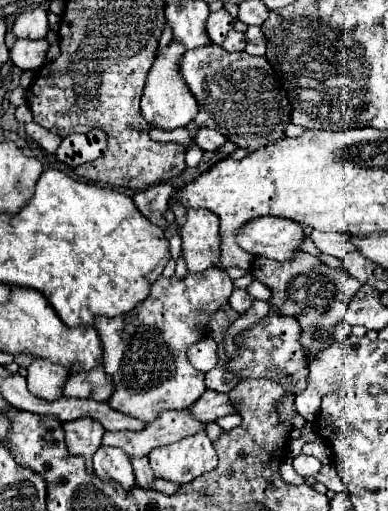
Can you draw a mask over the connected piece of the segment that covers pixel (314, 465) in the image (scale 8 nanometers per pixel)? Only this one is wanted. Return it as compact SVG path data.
M298 454L296 458L294 458L294 470L300 474L300 476L316 476L318 472L320 472L320 468L322 468L322 464L320 464L320 460L318 458L314 458L314 456L306 456L306 454Z

